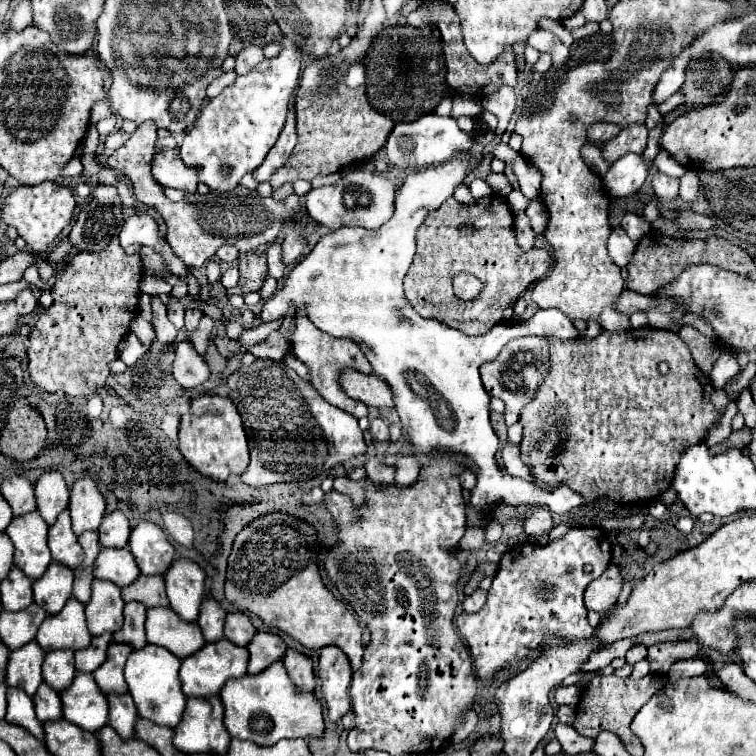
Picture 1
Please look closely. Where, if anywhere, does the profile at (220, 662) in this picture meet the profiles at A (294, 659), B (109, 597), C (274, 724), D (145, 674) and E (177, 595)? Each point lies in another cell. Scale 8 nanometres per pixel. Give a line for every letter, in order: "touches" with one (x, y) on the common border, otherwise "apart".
A: apart
B: apart
C: touches (229, 680)
D: touches (180, 679)
E: apart

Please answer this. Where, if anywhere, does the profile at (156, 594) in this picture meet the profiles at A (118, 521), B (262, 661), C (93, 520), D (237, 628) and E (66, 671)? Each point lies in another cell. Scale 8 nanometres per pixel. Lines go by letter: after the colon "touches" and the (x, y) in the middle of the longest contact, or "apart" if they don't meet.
A: apart
B: apart
C: apart
D: apart
E: apart

